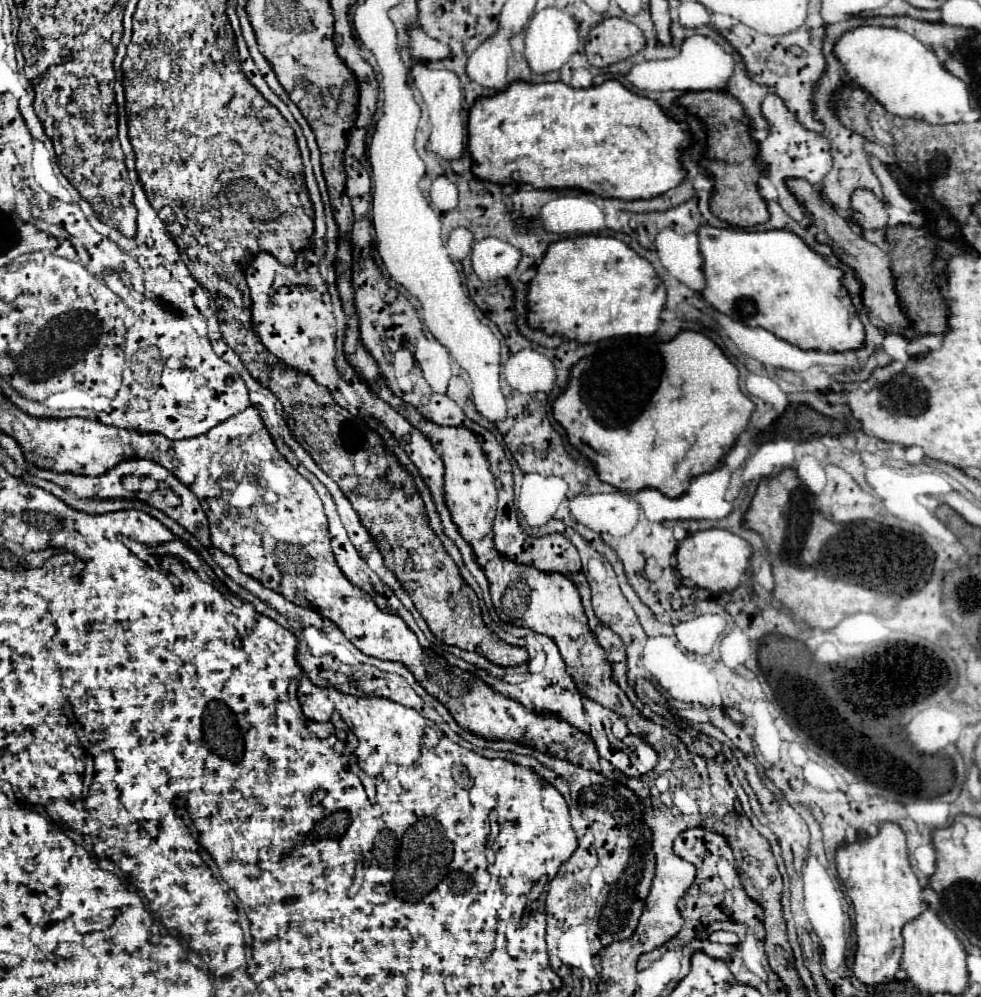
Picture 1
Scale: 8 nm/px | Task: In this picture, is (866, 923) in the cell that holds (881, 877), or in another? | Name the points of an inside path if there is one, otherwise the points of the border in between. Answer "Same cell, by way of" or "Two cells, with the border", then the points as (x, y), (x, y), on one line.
Same cell, by way of (869, 900)

